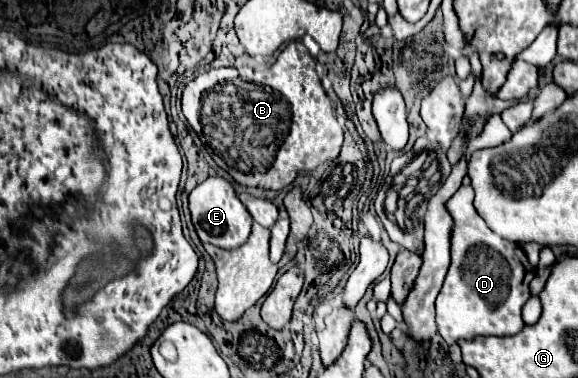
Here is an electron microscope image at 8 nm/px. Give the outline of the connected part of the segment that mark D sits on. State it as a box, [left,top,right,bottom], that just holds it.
[436,185,534,345]

